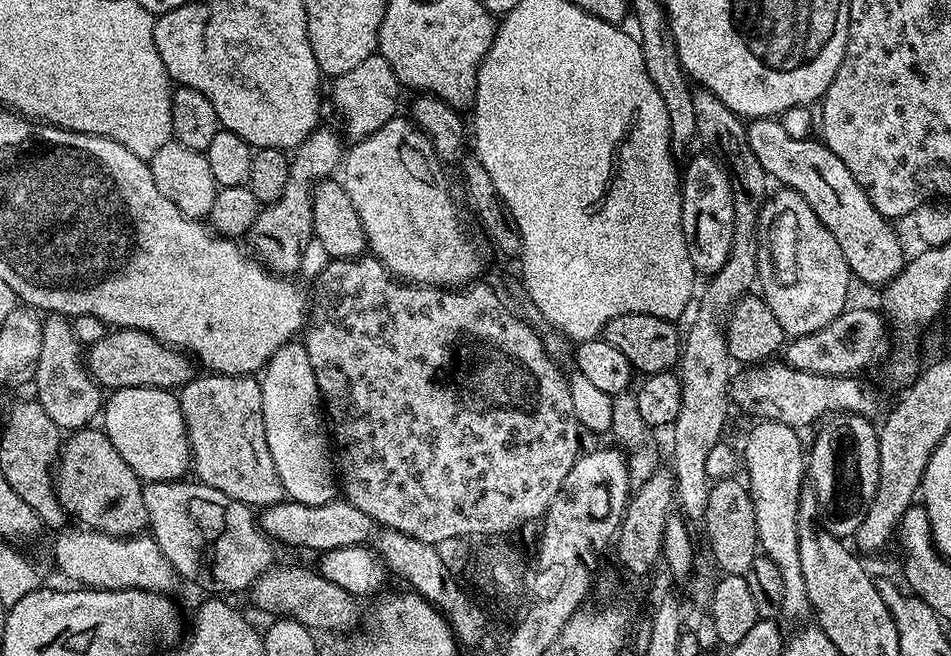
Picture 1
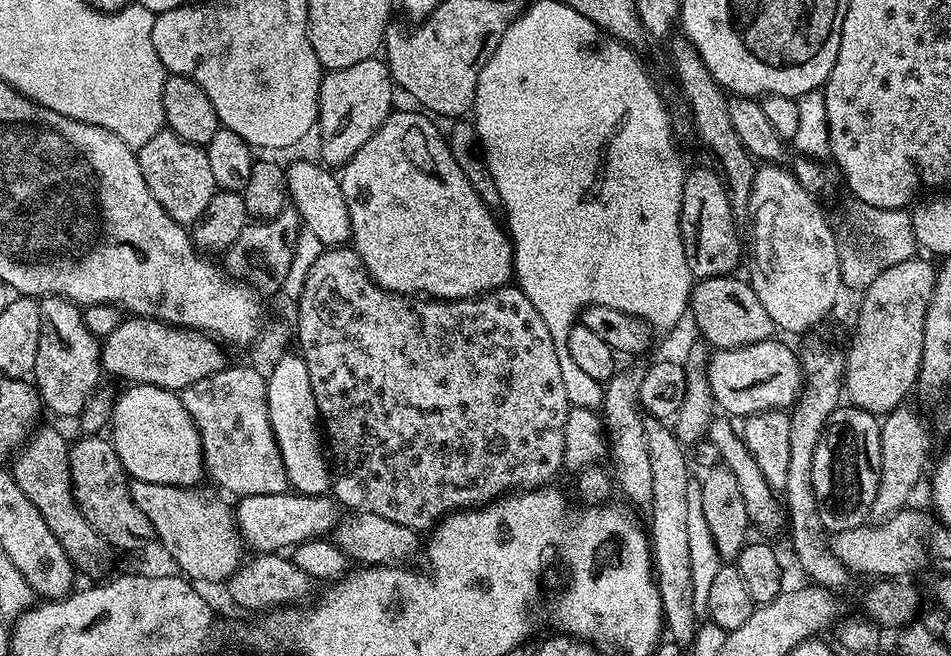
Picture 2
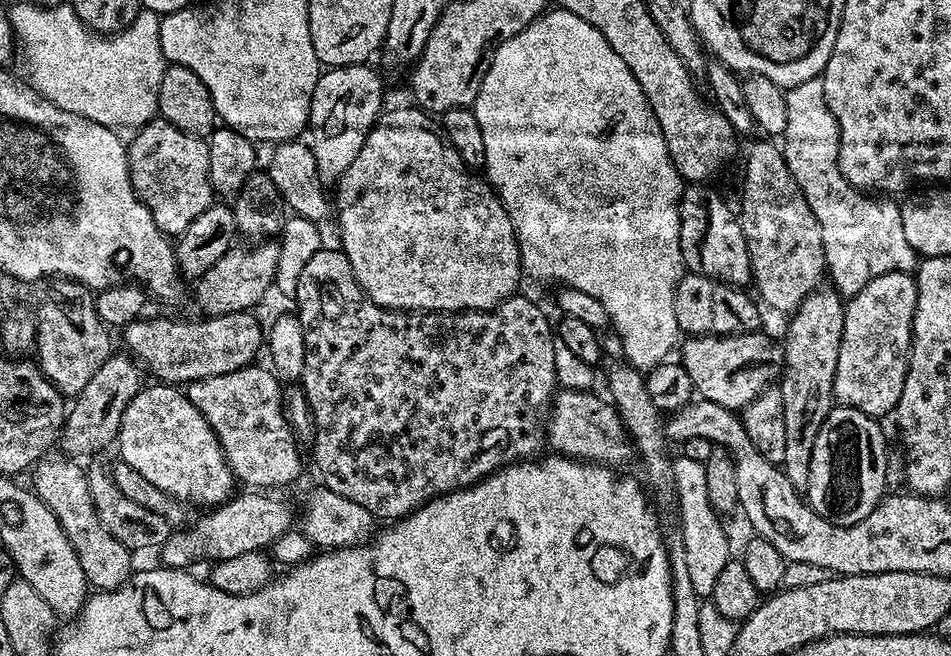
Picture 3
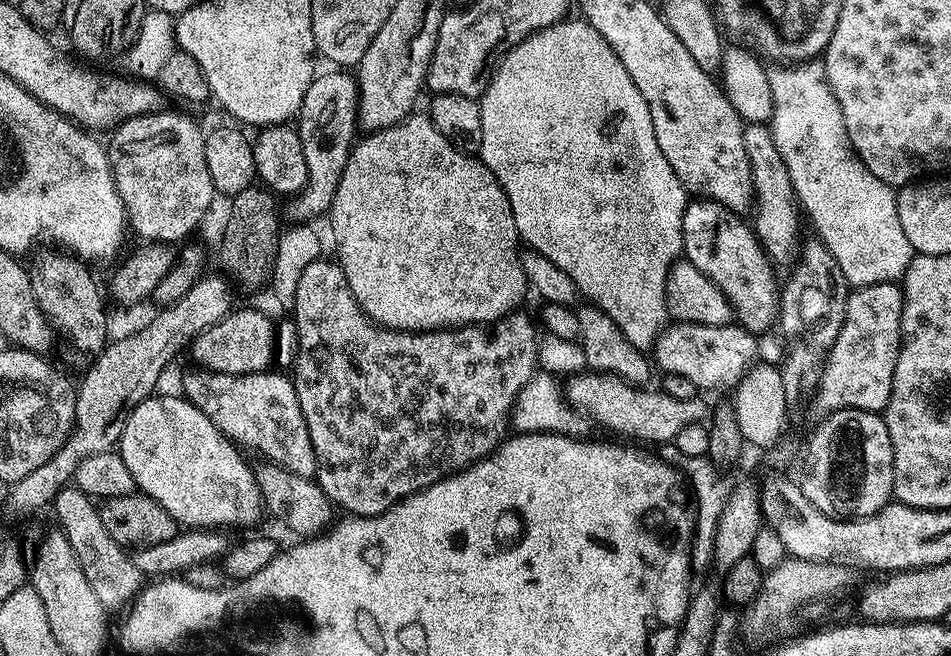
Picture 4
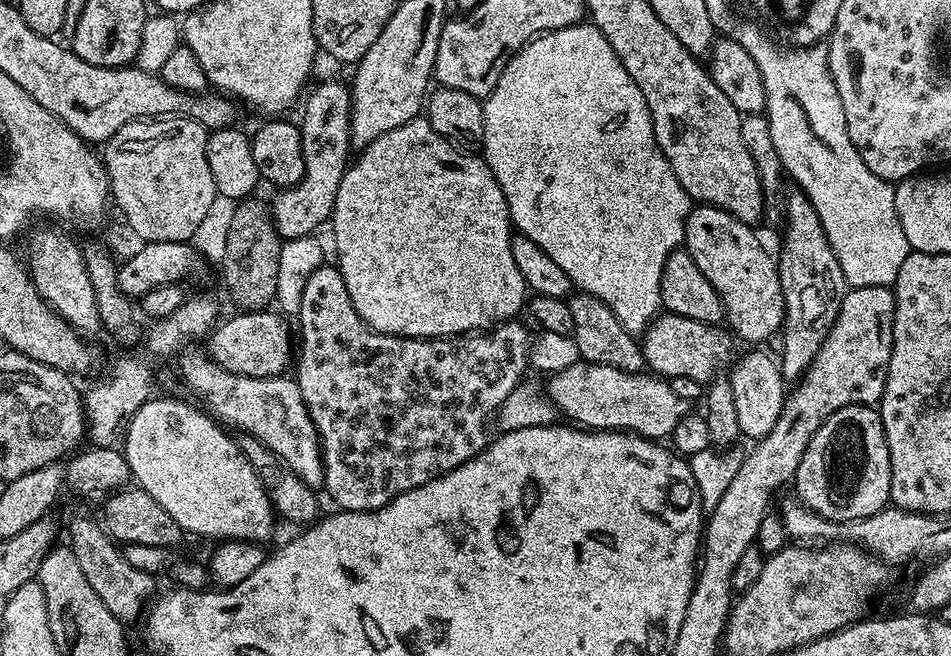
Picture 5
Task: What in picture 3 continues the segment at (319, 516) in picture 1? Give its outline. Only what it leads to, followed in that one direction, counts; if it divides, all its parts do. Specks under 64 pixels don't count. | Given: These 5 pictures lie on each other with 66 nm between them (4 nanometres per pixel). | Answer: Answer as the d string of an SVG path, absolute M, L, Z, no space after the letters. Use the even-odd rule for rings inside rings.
M244 490L241 496L233 495L223 504L213 507L209 511L212 513L197 528L192 528L189 532L173 531L167 542L158 549L159 563L165 568L188 570L193 567L191 564L196 564L199 560L217 562L271 549L278 538L294 528L291 506L272 496L275 495L260 490Z

